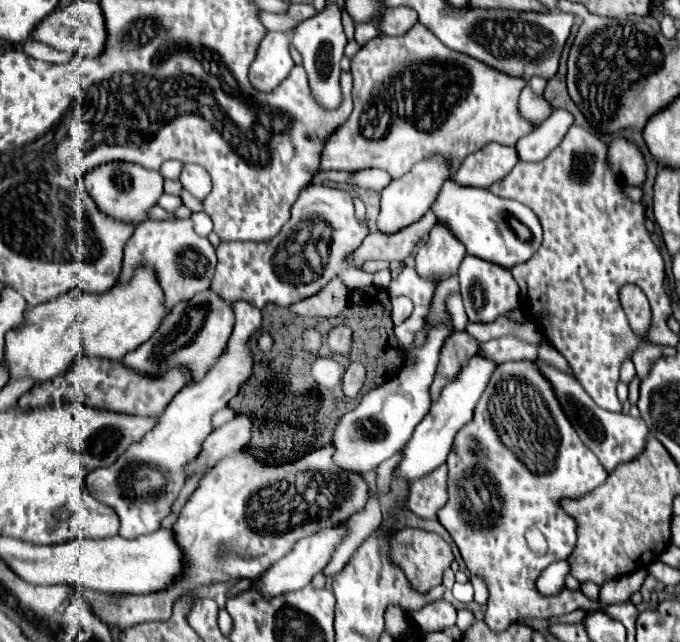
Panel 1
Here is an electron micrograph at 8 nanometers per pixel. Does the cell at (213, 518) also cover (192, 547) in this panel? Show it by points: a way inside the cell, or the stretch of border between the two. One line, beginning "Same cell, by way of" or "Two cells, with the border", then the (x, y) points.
Same cell, by way of (200, 533)

